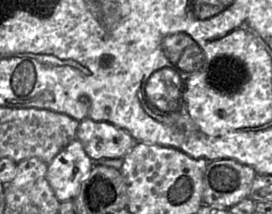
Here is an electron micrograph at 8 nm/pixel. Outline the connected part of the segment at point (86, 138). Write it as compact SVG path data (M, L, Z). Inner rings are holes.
M92 119L79 122L76 137L95 163L102 158L124 158L136 143L126 130Z

